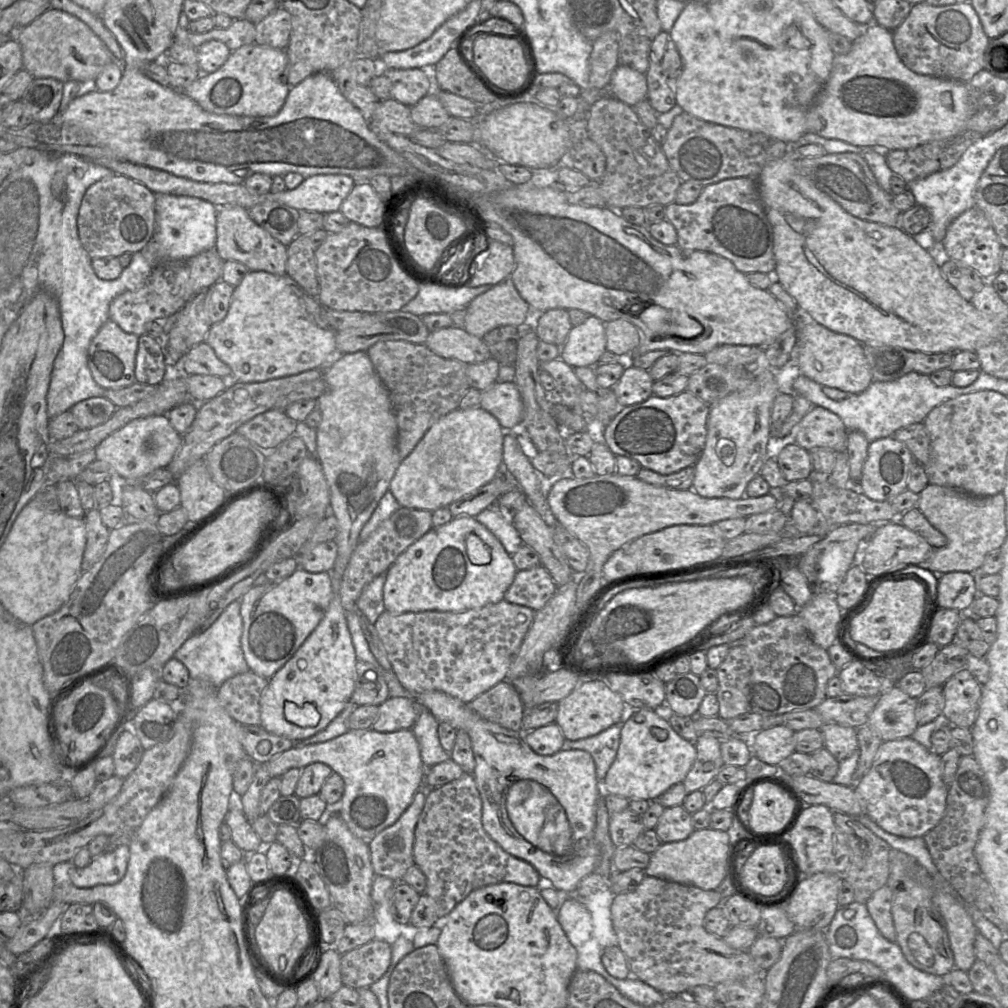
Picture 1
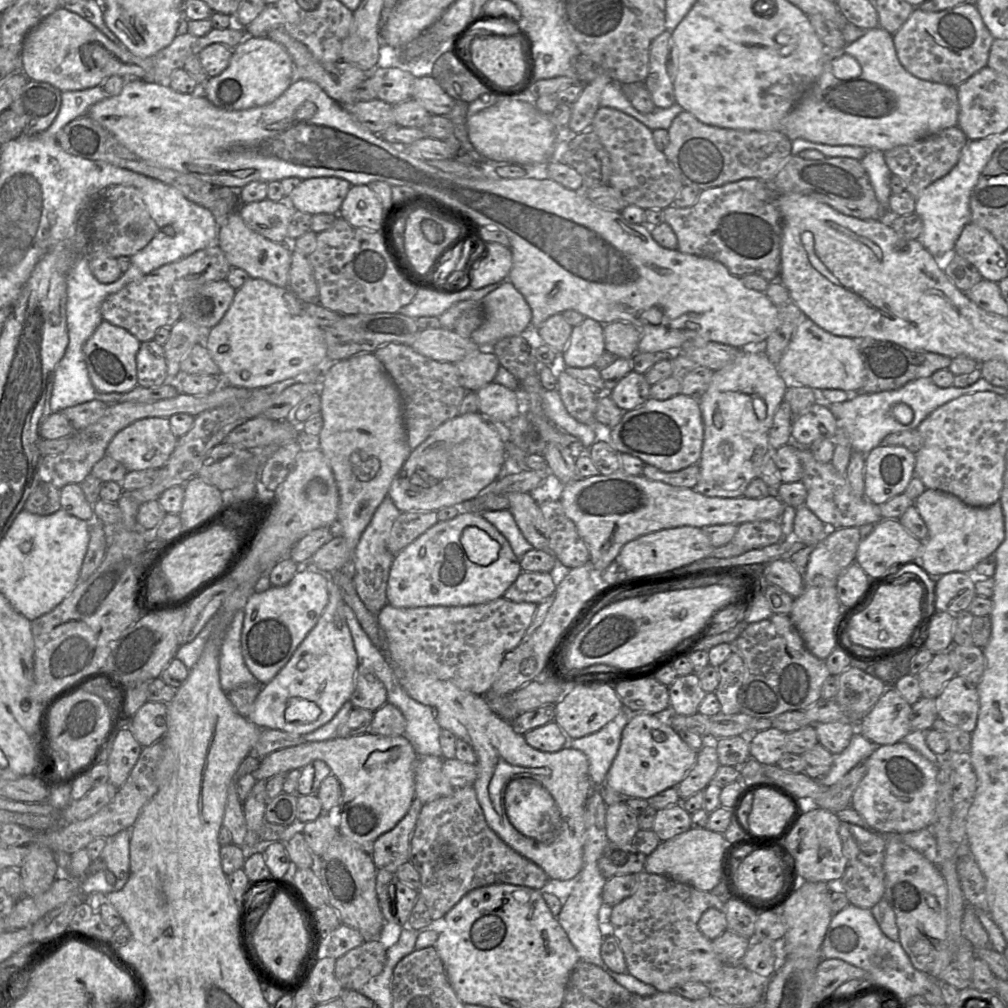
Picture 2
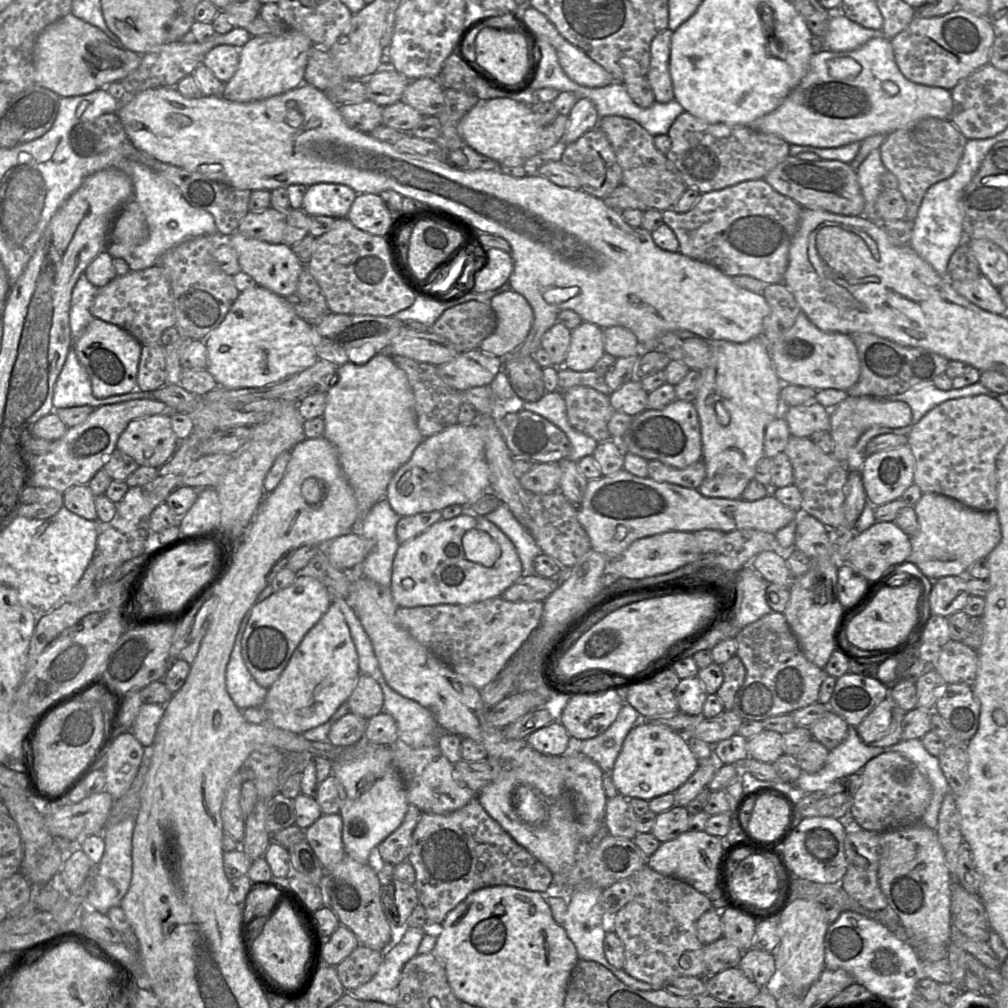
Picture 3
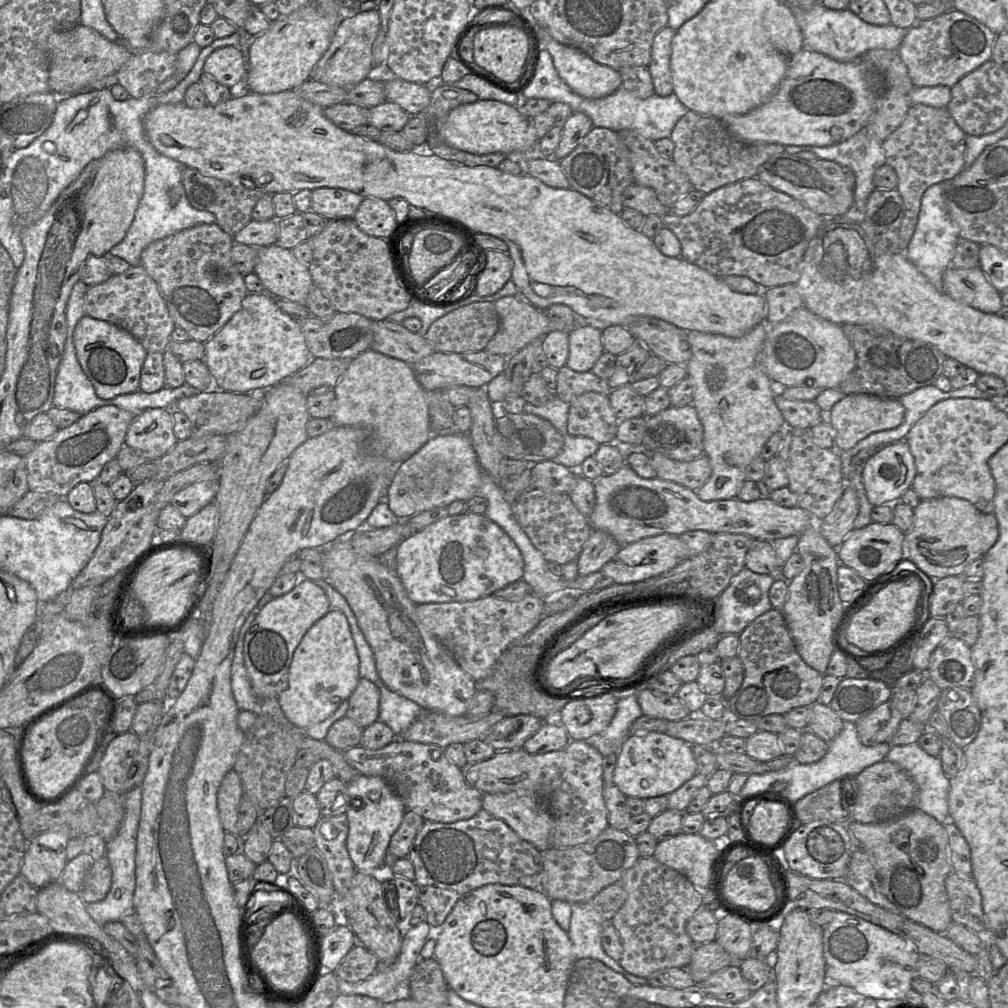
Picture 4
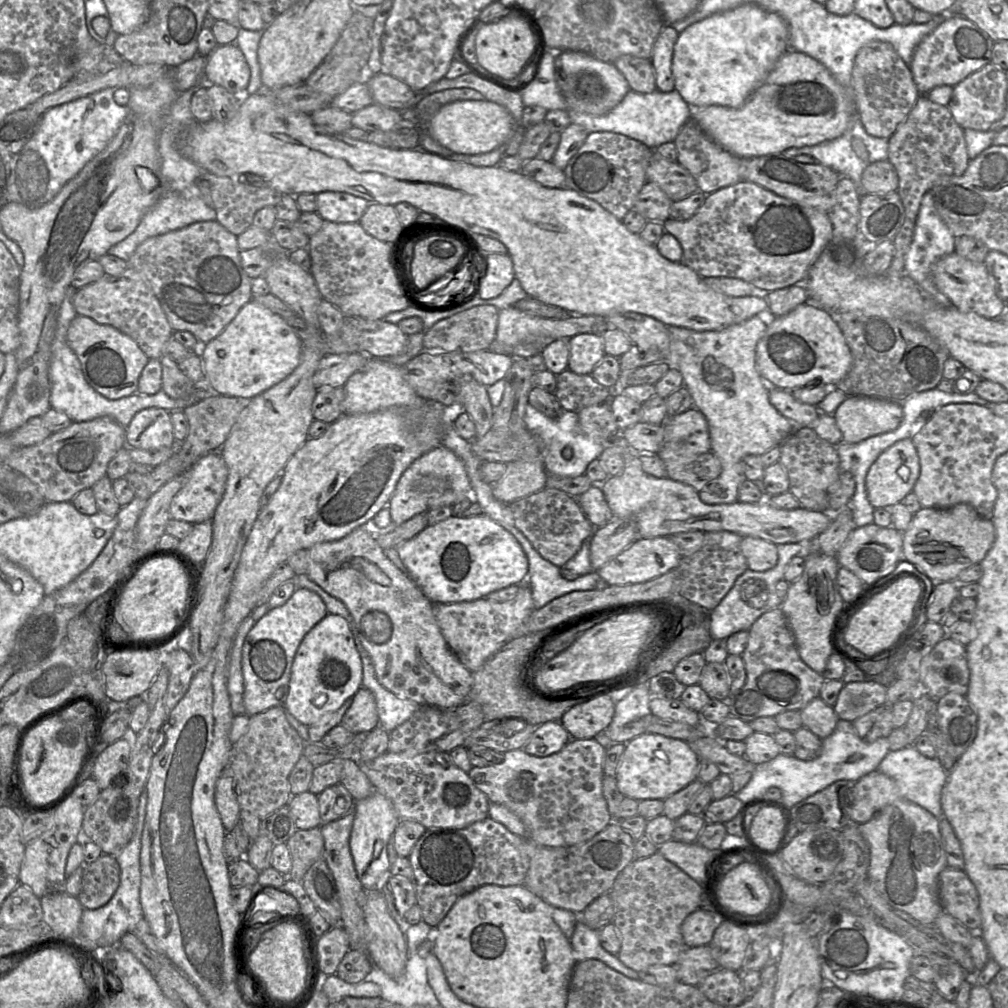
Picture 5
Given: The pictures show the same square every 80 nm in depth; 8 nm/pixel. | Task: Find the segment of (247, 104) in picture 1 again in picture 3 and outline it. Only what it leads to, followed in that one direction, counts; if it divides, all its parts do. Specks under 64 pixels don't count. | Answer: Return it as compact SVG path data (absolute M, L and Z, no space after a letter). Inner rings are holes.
M286 29L282 34L252 36L240 49L239 67L225 83L222 97L226 100L247 103L264 100L285 93L304 83L304 73L312 41L302 32Z

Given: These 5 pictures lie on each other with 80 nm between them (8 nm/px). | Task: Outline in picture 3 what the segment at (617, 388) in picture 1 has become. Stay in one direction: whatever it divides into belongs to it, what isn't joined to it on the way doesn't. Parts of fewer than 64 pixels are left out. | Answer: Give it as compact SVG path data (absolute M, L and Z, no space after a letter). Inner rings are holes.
M632 379L609 396L615 411L635 416L647 408L648 394L639 379Z

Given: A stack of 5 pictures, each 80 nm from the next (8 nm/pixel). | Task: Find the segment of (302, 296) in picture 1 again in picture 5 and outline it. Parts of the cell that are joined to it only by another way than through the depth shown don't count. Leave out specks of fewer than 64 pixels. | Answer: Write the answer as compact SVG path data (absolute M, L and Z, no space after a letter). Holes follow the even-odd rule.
M252 299L217 337L202 345L200 356L205 382L214 393L251 400L287 378L298 367L301 351L302 340L285 319Z

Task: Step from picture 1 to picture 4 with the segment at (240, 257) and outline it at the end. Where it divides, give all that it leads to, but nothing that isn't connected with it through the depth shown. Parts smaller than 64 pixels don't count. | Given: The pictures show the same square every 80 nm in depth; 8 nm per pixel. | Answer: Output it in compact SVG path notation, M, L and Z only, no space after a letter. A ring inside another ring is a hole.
M273 244L258 248L255 273L266 292L299 304L305 304L314 282L307 265L302 264L292 250Z

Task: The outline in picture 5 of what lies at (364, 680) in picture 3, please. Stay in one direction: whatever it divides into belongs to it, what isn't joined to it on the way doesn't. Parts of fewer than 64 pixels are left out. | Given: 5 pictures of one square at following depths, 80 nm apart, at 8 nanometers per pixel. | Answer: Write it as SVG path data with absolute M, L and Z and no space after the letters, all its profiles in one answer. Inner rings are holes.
M364 686L359 688L341 724L354 735L366 735L379 726L376 700L371 690Z

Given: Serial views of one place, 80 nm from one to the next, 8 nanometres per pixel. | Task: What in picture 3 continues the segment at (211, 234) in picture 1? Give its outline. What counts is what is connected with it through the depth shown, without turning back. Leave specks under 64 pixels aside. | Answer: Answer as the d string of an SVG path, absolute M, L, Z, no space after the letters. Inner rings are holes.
M119 159L117 165L117 168L130 175L133 185L132 199L141 207L149 229L148 239L140 245L109 243L107 246L106 251L113 258L124 259L130 271L143 270L158 264L167 250L187 239L217 233L214 217L205 210L191 206L178 188L165 177L131 159Z

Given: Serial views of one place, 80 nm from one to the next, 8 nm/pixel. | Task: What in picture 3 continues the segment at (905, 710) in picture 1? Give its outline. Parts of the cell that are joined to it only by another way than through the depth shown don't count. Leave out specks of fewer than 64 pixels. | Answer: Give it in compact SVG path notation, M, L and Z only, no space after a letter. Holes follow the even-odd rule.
M888 696L855 728L865 744L890 748L901 741L902 721L906 713Z

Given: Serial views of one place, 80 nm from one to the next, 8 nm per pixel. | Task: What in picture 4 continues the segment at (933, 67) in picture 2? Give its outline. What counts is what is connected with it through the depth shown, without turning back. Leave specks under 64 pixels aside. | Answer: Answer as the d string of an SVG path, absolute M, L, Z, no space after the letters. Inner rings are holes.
M951 9L933 19L917 21L907 30L897 51L915 87L952 88L965 75L991 60L996 36L975 18Z

